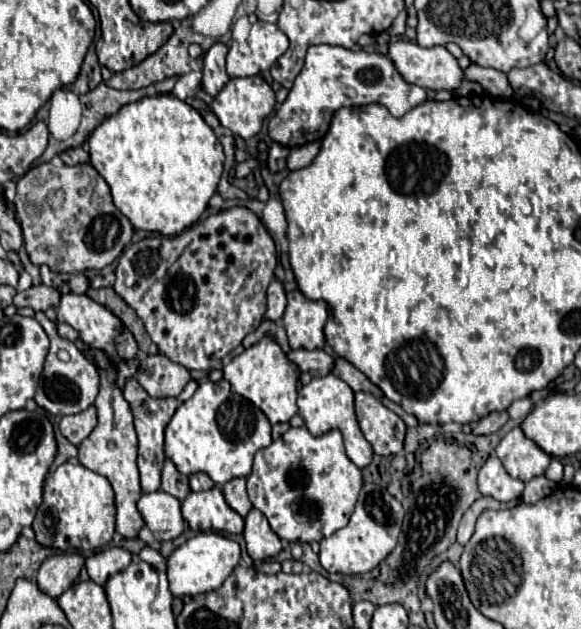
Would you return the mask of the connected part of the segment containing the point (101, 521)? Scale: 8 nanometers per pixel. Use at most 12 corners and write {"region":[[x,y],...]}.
{"region":[[62,463],[44,481],[36,541],[96,549],[114,535],[104,475]]}

